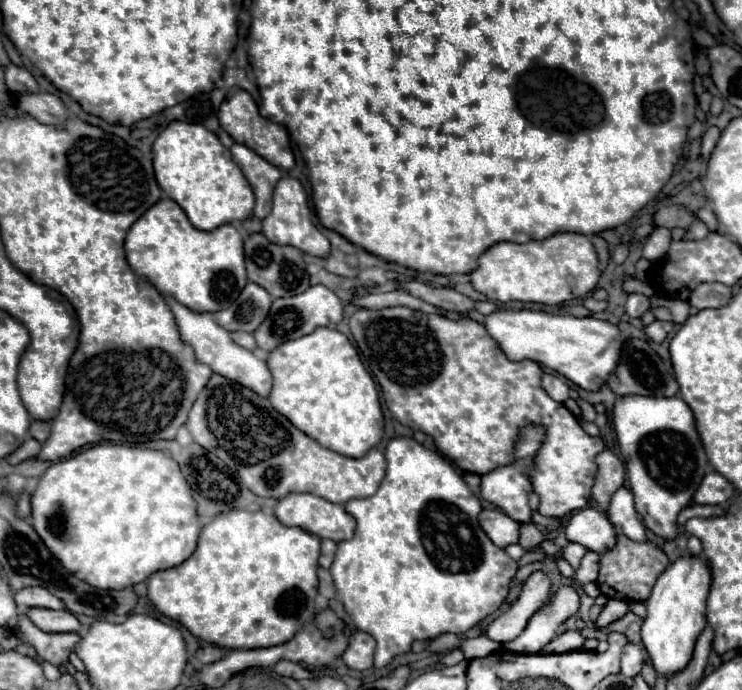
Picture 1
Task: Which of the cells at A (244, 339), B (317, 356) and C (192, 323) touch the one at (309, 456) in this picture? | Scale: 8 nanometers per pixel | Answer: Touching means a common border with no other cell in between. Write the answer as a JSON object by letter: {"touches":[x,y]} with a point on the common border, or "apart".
{"A":"apart","B":{"touches":[312,437]},"C":{"touches":[240,384]}}

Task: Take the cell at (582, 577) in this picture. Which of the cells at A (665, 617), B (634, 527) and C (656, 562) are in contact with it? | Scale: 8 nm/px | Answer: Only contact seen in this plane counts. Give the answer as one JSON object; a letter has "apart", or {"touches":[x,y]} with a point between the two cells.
{"A":"apart","B":"apart","C":{"touches":[599,568]}}

